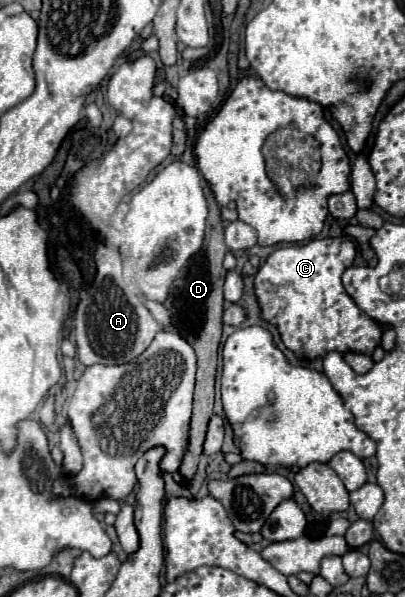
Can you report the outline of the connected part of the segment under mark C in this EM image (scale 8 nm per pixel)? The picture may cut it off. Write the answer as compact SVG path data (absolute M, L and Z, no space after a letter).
M350 237L312 239L272 251L254 277L262 317L268 323L276 323L284 345L298 357L314 359L332 349L372 355L374 347L380 345L382 331L388 325L378 325L358 309L340 281L356 254L356 244Z

